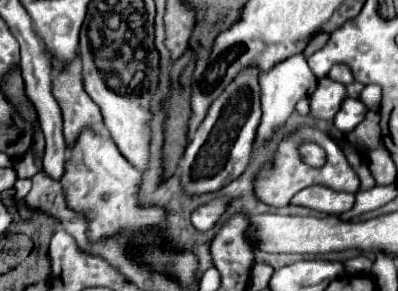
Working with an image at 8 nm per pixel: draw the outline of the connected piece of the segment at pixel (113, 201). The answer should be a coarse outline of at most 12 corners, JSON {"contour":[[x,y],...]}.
{"contour":[[84,127],[66,149],[68,205],[90,239],[164,221],[138,207],[140,173]]}

